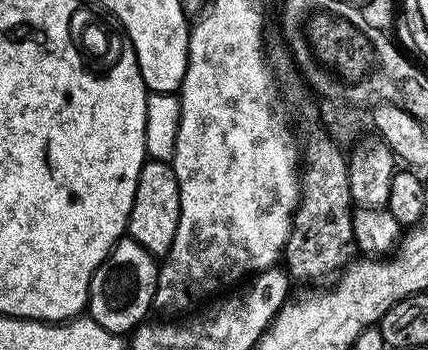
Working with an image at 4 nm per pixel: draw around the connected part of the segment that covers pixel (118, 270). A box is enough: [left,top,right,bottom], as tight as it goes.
[88,238,159,334]

